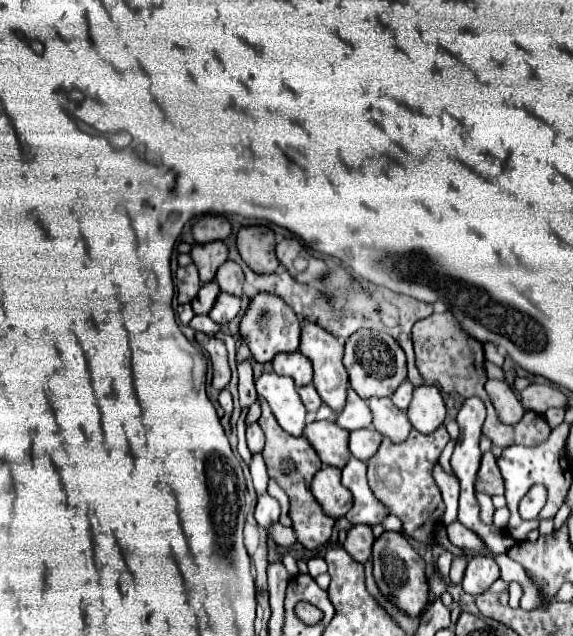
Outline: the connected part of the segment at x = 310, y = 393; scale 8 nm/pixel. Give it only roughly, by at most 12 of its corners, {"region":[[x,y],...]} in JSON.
{"region":[[312,384],[298,388],[310,414],[320,408],[322,398]]}

